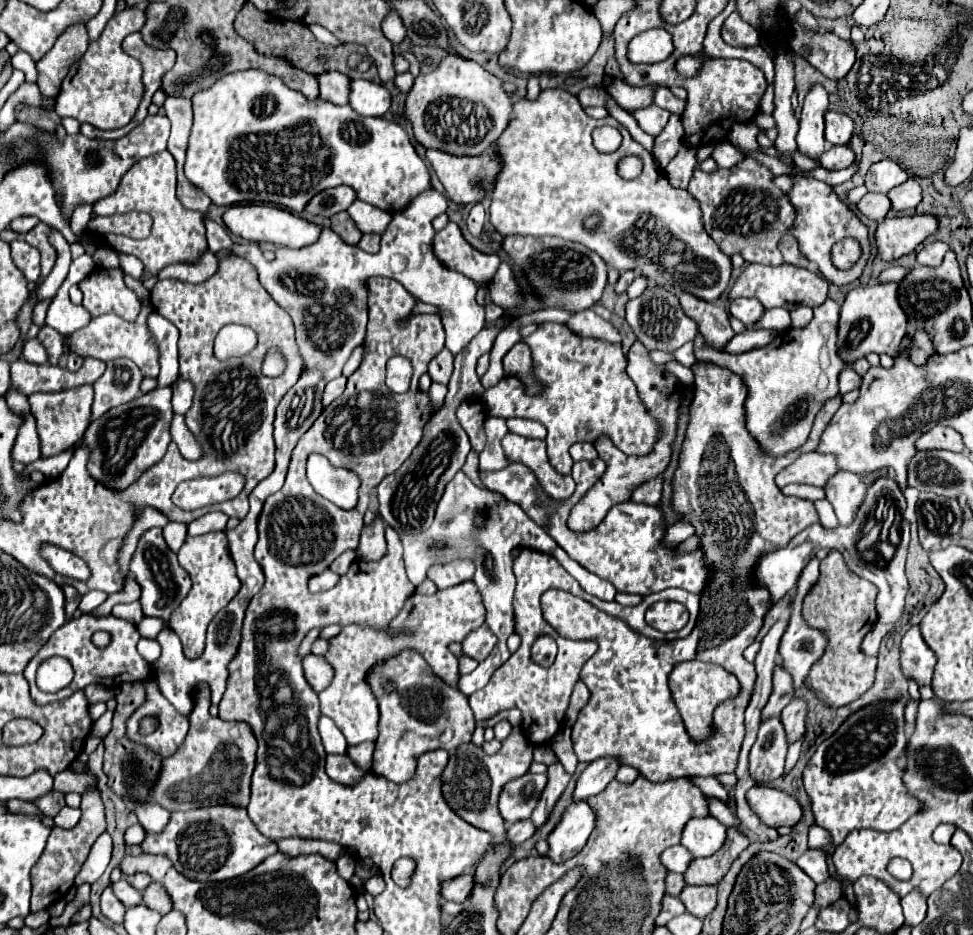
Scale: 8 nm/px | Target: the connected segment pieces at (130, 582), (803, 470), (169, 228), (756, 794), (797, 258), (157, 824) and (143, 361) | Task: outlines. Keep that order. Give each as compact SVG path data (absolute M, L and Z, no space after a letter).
M128 576L128 580L124 582L122 590L120 590L120 592L110 594L110 596L108 596L108 600L106 600L104 604L100 604L92 614L100 614L100 616L110 614L110 610L112 610L116 604L120 604L120 602L134 602L134 600L138 600L138 598L140 598L140 594L142 594L140 584L138 584L132 576Z
M818 452L798 456L790 466L786 466L778 476L776 484L784 488L786 484L812 484L822 486L830 476L838 472L834 456L820 456Z
M168 150L144 158L132 166L124 174L124 180L120 182L120 188L112 194L106 196L104 200L92 204L92 214L94 216L112 216L112 214L124 214L132 210L142 210L148 212L154 220L152 224L152 234L144 240L132 240L126 236L116 236L116 234L104 234L104 240L114 246L118 252L132 254L144 264L144 274L140 282L158 276L162 268L168 264L194 264L202 256L202 252L208 250L206 236L204 236L204 222L202 216L186 210L180 200L176 198L176 164L172 160L172 154Z
M764 784L750 788L746 794L746 800L748 800L748 806L756 812L756 816L766 826L772 826L772 828L794 826L802 816L802 808L792 796Z
M786 232L782 236L782 240L780 240L780 254L782 254L784 262L790 262L790 264L796 264L796 266L802 266L802 268L808 266L806 256L800 252L798 242L796 242L796 238L790 232Z
M136 802L134 804L134 812L138 816L138 822L142 824L142 828L152 834L152 832L160 832L170 818L170 812L160 808L158 804L152 802Z
M144 302L142 312L138 314L136 322L120 320L116 314L104 314L104 316L92 320L88 326L80 328L80 332L74 332L70 336L62 336L60 332L44 326L44 328L40 328L36 338L46 348L48 362L52 366L58 364L58 358L60 358L60 354L64 350L64 344L70 344L70 350L76 352L78 356L92 356L92 358L98 358L98 360L104 360L104 362L120 357L130 358L132 362L136 362L136 366L140 368L144 378L158 378L158 370L160 370L160 366L158 366L158 350L156 350L156 344L154 344L150 332L146 330L148 312L152 312L152 304Z

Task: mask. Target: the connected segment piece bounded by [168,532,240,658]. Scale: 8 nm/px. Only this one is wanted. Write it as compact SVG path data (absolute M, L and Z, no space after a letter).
M210 532L202 534L200 538L188 538L178 550L178 562L188 572L194 584L182 604L172 612L168 626L182 640L184 654L188 658L196 658L204 650L208 624L232 600L232 596L236 596L236 592L240 590L240 580L236 576L236 566L230 556L228 538L224 532Z

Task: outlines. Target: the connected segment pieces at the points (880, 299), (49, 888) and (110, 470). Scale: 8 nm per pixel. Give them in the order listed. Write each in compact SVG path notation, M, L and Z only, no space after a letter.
M868 284L848 292L838 320L838 358L846 368L854 368L854 362L870 352L898 354L900 340L906 336L906 316L896 302L898 284Z
M92 792L88 796L82 796L82 820L80 826L72 828L72 830L60 830L60 828L52 828L52 834L48 838L48 844L44 848L40 860L36 862L36 866L32 868L32 895L30 900L30 912L35 913L44 908L50 908L50 904L58 902L60 898L64 898L68 894L68 890L74 884L74 878L80 870L80 866L84 864L84 860L88 858L88 852L92 848L92 844L96 842L103 832L106 831L106 820L104 814L104 804L100 800L100 794Z
M154 388L148 394L142 394L134 400L130 400L128 404L116 406L112 408L108 414L104 414L102 418L94 420L88 430L84 432L84 438L80 444L64 450L62 454L54 456L54 458L40 458L32 464L28 464L18 478L22 480L24 476L30 476L30 472L40 470L44 472L46 478L56 478L70 462L70 458L74 456L74 452L78 448L86 448L90 450L90 460L88 460L88 472L94 480L98 480L100 484L108 486L108 488L116 488L116 492L122 492L126 488L130 488L134 482L138 482L138 478L156 462L160 462L166 454L166 448L170 444L170 420L172 420L172 388Z

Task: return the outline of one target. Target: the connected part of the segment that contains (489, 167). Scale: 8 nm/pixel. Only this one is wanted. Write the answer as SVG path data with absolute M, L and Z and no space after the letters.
M426 150L426 158L442 182L448 198L456 204L480 202L492 190L492 176L496 174L496 168L500 168L496 160L490 160L492 150L472 158L458 158L440 150Z

